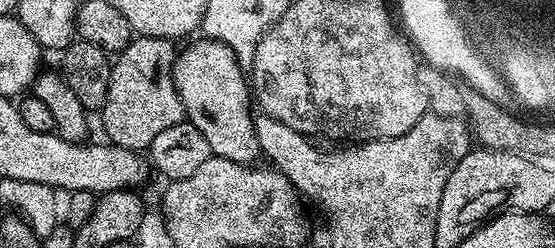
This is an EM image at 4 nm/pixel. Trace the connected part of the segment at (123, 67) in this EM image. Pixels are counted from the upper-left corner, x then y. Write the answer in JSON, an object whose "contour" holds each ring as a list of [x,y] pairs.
{"contour":[[[135,37],[111,65],[109,93],[101,108],[103,131],[116,147],[150,148],[153,137],[169,129],[169,125],[184,122],[181,97],[171,76],[177,47],[172,40]]]}

